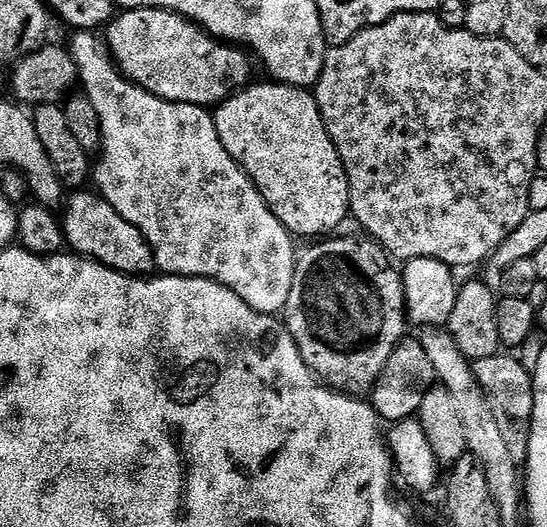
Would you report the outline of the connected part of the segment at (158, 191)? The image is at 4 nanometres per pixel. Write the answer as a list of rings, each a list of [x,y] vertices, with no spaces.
[[[75,31],[72,36],[69,50],[76,63],[76,69],[79,71],[78,82],[81,84],[82,94],[87,95],[89,101],[93,101],[93,109],[97,109],[99,132],[103,138],[101,150],[97,155],[99,163],[97,159],[93,167],[93,183],[95,179],[96,185],[94,184],[94,186],[97,188],[98,194],[103,196],[106,203],[113,205],[113,209],[117,209],[117,213],[121,213],[121,217],[125,217],[125,221],[129,221],[129,225],[137,225],[137,229],[141,229],[145,241],[149,241],[149,245],[153,249],[156,268],[162,274],[211,279],[215,283],[225,285],[233,293],[237,293],[237,297],[241,297],[241,301],[245,301],[245,305],[257,309],[257,313],[278,316],[289,301],[289,293],[293,289],[293,273],[297,258],[296,240],[291,232],[285,229],[285,225],[281,225],[281,221],[277,221],[277,217],[271,212],[269,205],[261,197],[261,193],[253,185],[250,177],[239,168],[237,161],[233,161],[233,157],[229,157],[229,153],[225,153],[225,145],[221,145],[221,137],[217,137],[214,114],[206,107],[188,103],[170,103],[138,87],[136,83],[131,82],[119,72],[115,60],[111,58],[111,53],[107,50],[106,42],[98,34],[90,31]]]

